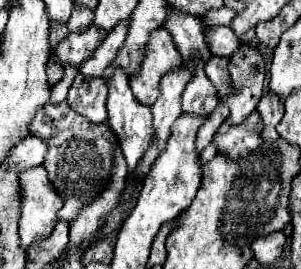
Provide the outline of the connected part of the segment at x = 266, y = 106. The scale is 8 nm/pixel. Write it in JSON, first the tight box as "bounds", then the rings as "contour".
{"bounds":[257,90,285,142],"contour":[[[271,90],[265,92],[265,96],[261,98],[259,106],[257,106],[263,122],[265,122],[265,130],[261,134],[261,138],[265,142],[277,142],[279,134],[275,130],[275,126],[281,122],[283,114],[285,114],[285,108],[283,108],[283,102],[277,98],[277,94],[273,94]]]}

